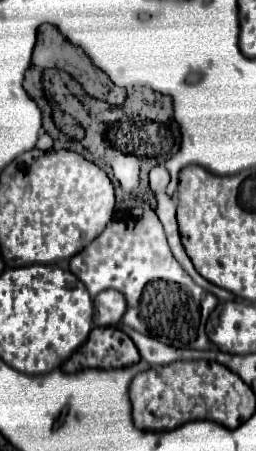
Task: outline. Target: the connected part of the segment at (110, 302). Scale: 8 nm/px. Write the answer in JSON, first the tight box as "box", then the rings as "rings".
{"box":[94,290,126,326],"rings":[[[104,290],[94,298],[94,324],[118,326],[126,312],[126,300],[118,290]]]}

